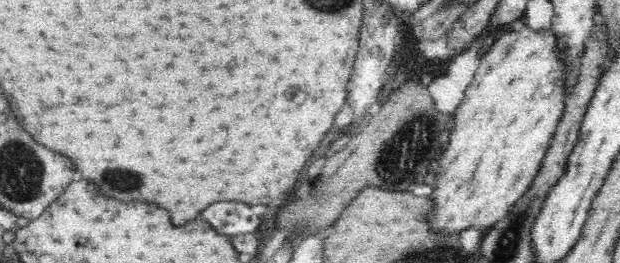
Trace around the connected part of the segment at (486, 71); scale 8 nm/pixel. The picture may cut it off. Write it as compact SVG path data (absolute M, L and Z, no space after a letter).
M524 24L519 31L509 31L505 35L501 35L499 41L494 41L495 45L487 47L487 55L483 59L483 63L479 65L477 73L473 81L469 84L469 87L464 91L464 98L461 102L461 107L457 109L455 113L455 119L457 119L457 133L453 135L451 139L451 145L449 145L449 151L445 153L447 157L443 159L443 165L445 165L445 171L447 175L445 177L439 177L437 179L437 185L435 185L435 195L433 199L439 203L439 211L437 211L437 217L435 217L435 227L437 231L443 231L449 233L449 231L463 231L471 225L479 225L483 230L489 231L493 223L497 223L503 219L503 216L513 207L513 204L529 189L529 186L533 183L535 176L541 169L543 159L546 151L549 149L550 141L553 139L553 135L565 113L566 99L565 95L568 95L569 88L567 87L569 71L568 71L568 59L565 59L564 51L560 48L559 38L557 34L553 33L552 28L546 30L535 30L527 24Z

